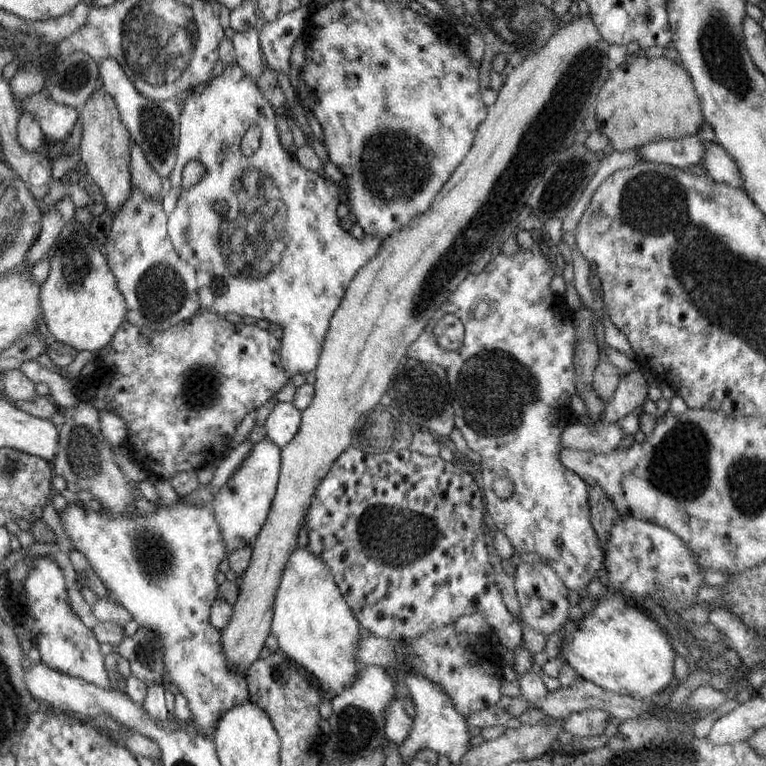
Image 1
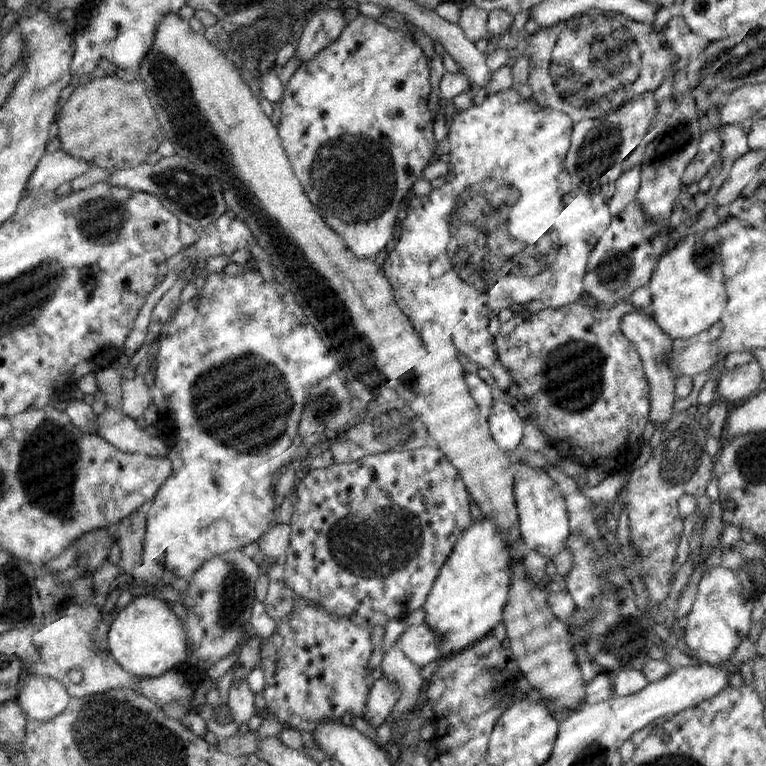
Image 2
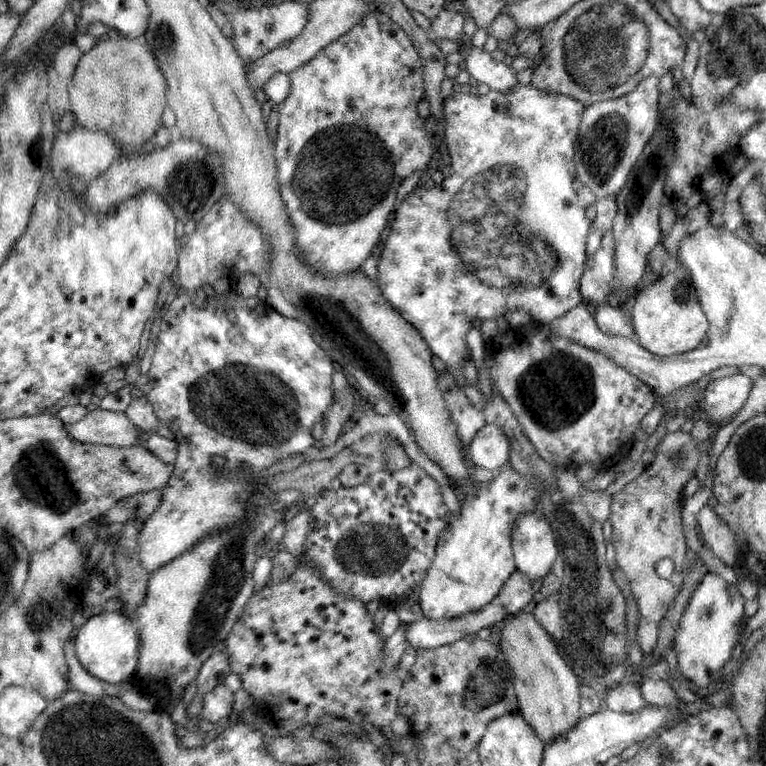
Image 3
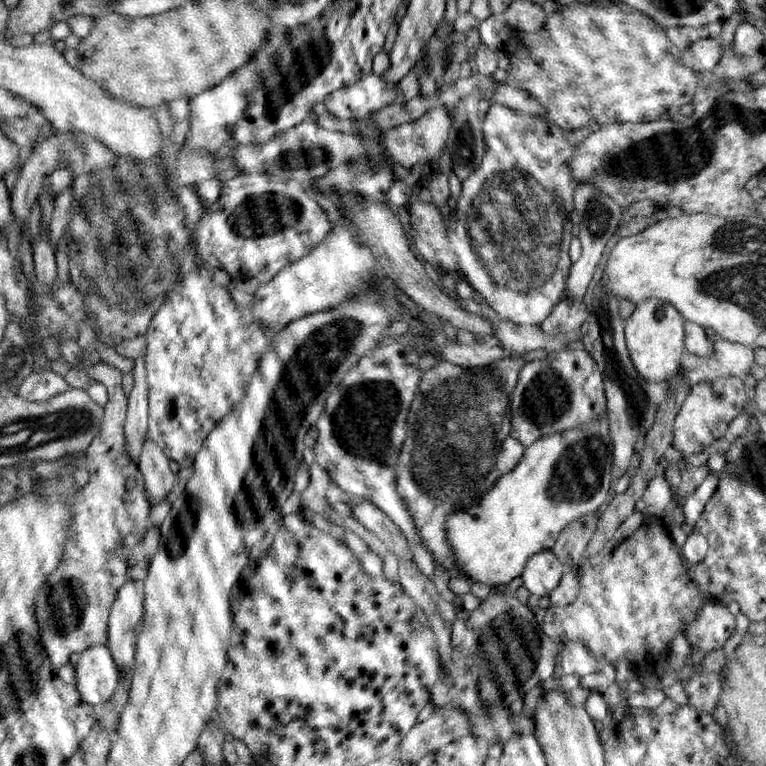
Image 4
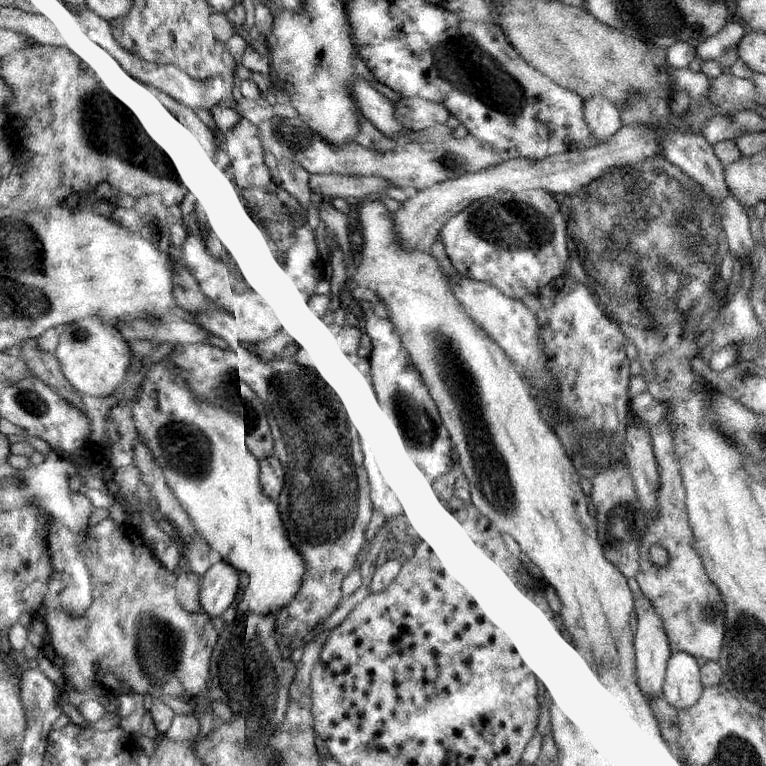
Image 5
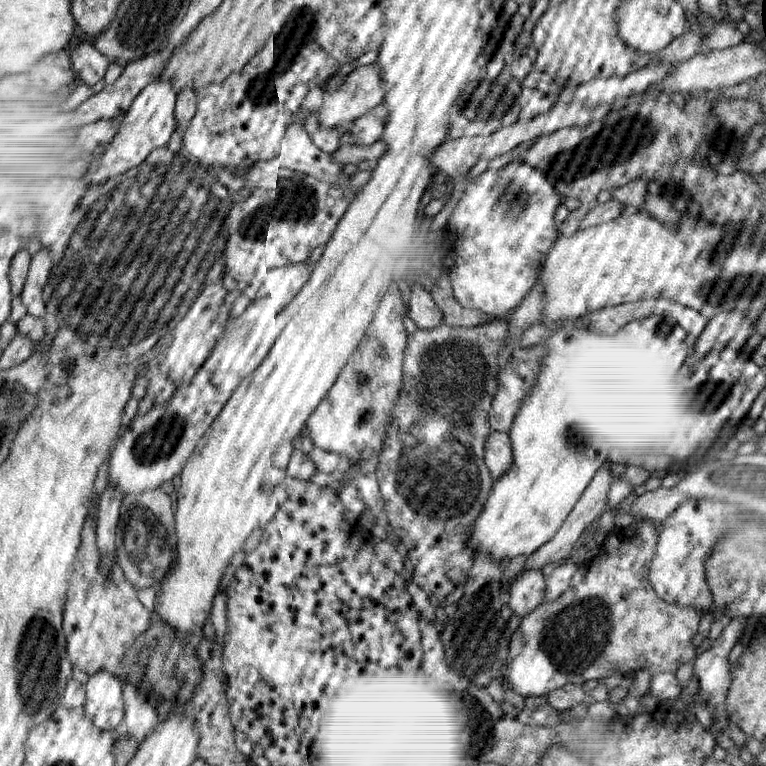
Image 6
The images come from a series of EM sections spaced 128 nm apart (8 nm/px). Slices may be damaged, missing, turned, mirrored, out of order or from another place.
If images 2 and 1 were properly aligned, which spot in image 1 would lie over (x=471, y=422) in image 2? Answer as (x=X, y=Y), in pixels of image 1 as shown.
(x=313, y=427)

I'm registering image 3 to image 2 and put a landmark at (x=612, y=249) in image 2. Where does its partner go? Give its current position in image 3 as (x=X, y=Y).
(x=601, y=263)

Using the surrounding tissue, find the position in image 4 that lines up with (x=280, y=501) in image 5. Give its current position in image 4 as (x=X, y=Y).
(x=498, y=478)

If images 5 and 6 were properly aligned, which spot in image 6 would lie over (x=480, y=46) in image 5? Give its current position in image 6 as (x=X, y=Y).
(x=279, y=19)

